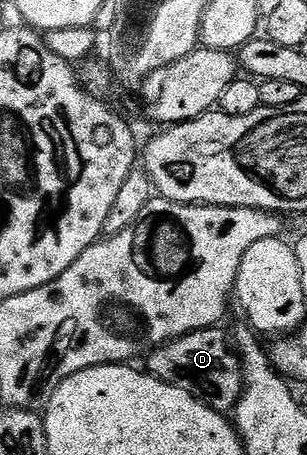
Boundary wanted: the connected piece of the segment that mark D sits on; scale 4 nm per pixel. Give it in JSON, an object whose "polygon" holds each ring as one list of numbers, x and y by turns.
{"polygon":[[218,328,203,329,160,345,146,354,145,369,152,377,160,377,165,383,178,385,186,393,192,393,196,401,227,415,234,410,243,393,243,367,228,338,226,341,219,332]]}

